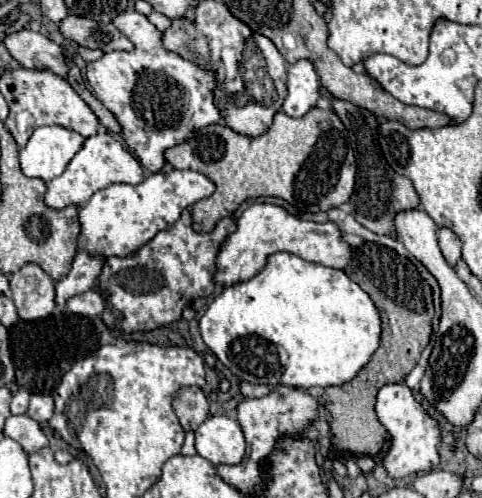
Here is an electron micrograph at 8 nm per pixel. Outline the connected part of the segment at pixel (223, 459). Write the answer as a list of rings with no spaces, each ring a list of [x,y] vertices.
[[[227,414],[209,416],[195,430],[197,454],[213,464],[239,464],[245,456],[245,438],[237,420]]]

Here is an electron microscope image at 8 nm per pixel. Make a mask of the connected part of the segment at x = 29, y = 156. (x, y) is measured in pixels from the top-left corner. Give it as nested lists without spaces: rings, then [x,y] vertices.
[[[43,126],[43,128],[37,128],[33,132],[33,136],[29,138],[27,146],[21,148],[21,152],[19,152],[21,170],[29,178],[41,178],[43,182],[49,182],[49,180],[53,180],[55,176],[59,176],[65,170],[69,160],[83,148],[83,142],[85,142],[85,138],[79,132],[69,130],[65,126]]]

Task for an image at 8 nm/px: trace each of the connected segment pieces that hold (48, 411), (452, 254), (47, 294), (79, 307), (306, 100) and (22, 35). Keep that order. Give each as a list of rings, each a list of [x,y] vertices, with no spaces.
[[[31,396],[27,414],[37,422],[49,420],[53,416],[53,398],[51,396]]]
[[[441,228],[437,238],[439,238],[439,248],[441,248],[443,258],[447,260],[451,268],[455,268],[457,262],[461,260],[461,240],[447,228]]]
[[[27,264],[11,276],[11,292],[21,320],[41,320],[55,310],[53,280],[37,264]]]
[[[89,290],[89,292],[83,292],[79,296],[73,296],[67,300],[65,308],[73,314],[79,314],[79,316],[101,316],[103,310],[105,310],[105,302],[103,298],[99,296],[99,292],[95,290]]]
[[[299,60],[297,64],[289,66],[289,80],[287,80],[287,98],[283,102],[283,112],[291,118],[305,116],[319,100],[319,76],[311,60]]]
[[[19,30],[5,36],[3,44],[9,54],[25,68],[49,68],[59,76],[67,76],[67,64],[61,46],[33,30]]]

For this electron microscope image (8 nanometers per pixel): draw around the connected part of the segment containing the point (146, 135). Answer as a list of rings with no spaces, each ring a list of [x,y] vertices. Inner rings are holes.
[[[129,10],[117,16],[113,24],[135,44],[135,50],[109,52],[99,60],[89,62],[87,82],[93,90],[93,96],[119,122],[119,134],[127,148],[147,170],[159,172],[165,164],[163,152],[167,148],[189,140],[195,130],[221,120],[221,112],[213,100],[217,78],[213,70],[189,62],[177,52],[165,50],[163,34],[149,22],[147,16]]]

